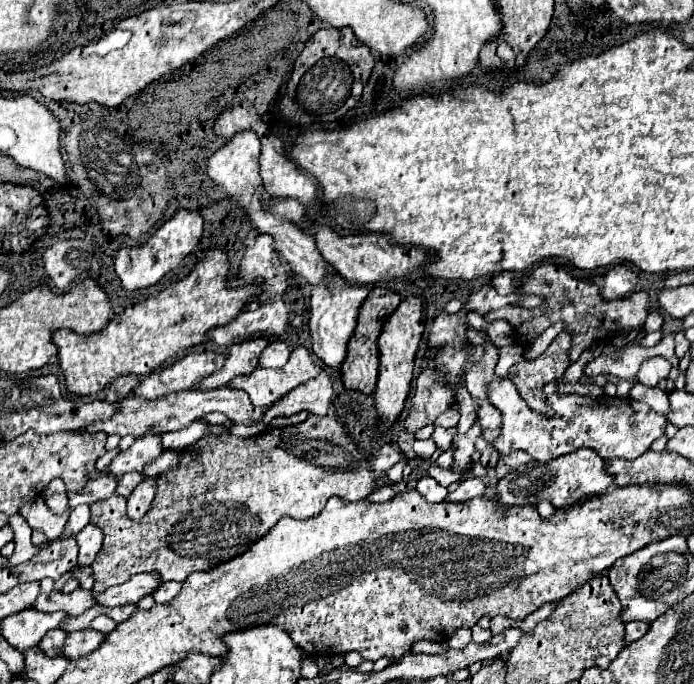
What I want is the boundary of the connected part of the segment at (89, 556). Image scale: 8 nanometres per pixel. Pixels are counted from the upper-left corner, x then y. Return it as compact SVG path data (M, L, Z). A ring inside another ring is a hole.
M87 524L75 536L75 540L77 540L77 546L79 546L79 564L81 566L89 566L93 562L93 558L101 550L101 540L103 540L101 530L97 530L93 524Z

